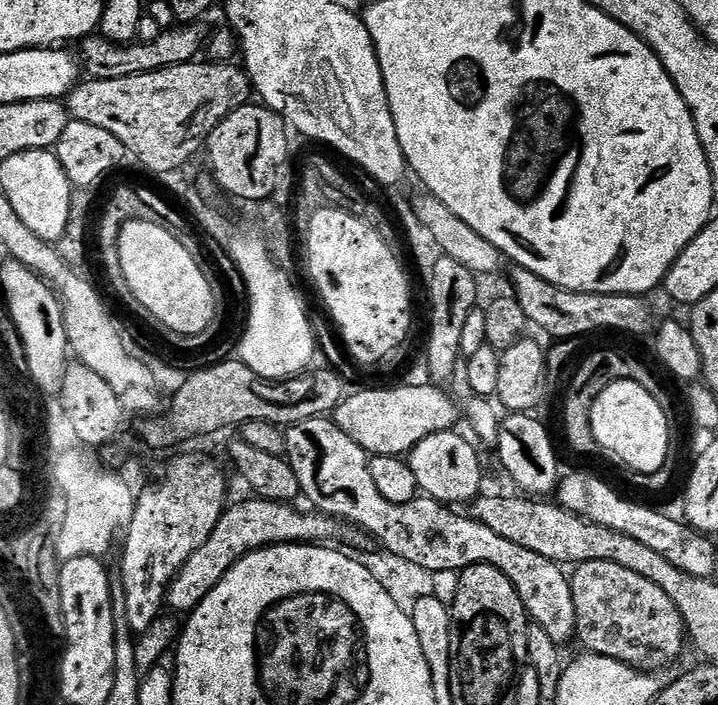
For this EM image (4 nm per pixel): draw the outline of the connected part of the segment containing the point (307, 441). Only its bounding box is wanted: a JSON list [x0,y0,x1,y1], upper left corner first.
[284,416,576,645]

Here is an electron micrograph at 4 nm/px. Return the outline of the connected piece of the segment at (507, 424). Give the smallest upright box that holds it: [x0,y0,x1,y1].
[495,412,562,498]

